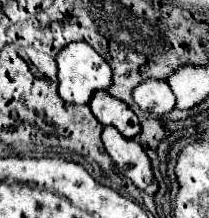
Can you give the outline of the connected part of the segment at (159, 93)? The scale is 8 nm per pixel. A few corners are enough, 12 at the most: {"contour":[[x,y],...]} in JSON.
{"contour":[[143,79],[133,101],[155,117],[175,107],[163,79]]}

